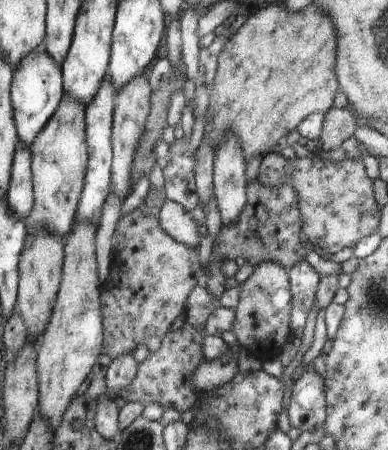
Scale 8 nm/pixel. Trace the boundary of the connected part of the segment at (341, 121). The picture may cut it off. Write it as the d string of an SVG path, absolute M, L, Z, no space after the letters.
M330 108L325 113L323 128L319 139L322 142L322 149L325 151L335 150L342 145L342 142L354 135L358 127L358 117L346 108Z

